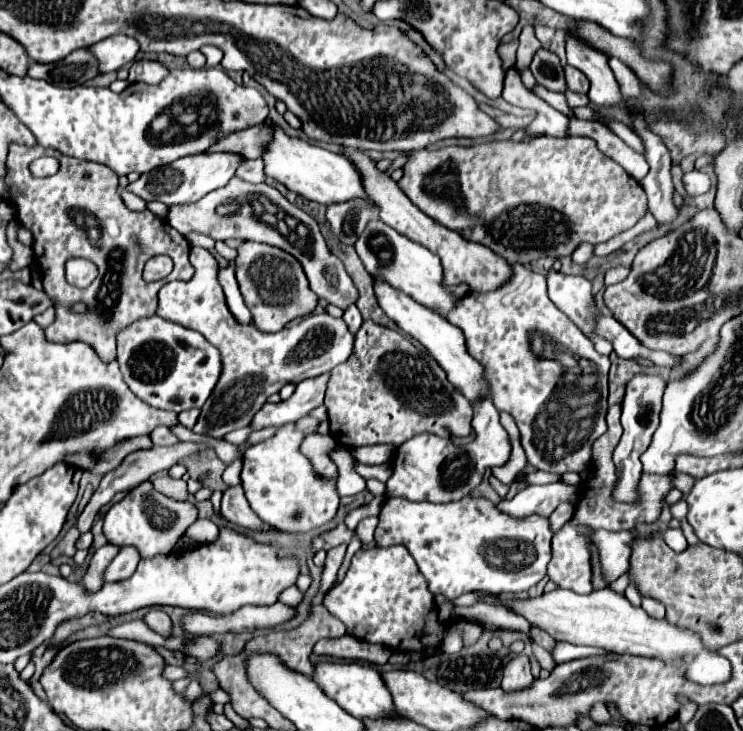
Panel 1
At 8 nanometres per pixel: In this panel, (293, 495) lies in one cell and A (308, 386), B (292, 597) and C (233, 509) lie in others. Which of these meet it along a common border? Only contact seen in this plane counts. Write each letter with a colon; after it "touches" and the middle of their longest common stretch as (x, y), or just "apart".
A: touches (287, 422)
B: apart
C: touches (252, 509)

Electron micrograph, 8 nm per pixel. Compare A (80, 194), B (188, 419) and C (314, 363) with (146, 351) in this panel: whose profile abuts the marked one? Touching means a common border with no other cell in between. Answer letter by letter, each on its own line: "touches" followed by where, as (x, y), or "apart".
A: touches (126, 326)
B: touches (189, 409)
C: touches (205, 340)

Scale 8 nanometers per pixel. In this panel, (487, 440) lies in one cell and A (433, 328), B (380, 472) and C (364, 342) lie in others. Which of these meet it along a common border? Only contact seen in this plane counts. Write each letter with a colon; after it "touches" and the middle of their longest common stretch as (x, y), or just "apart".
A: touches (480, 396)
B: touches (391, 473)
C: touches (423, 433)

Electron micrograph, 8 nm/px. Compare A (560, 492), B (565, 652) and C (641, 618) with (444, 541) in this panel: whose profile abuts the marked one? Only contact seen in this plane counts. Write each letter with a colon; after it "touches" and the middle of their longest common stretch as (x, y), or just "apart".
A: touches (517, 518)
B: apart
C: touches (489, 592)

